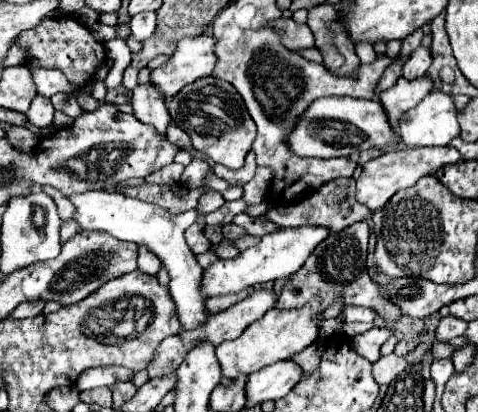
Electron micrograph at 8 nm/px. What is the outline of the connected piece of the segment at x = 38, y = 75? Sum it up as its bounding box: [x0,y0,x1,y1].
[31,69,91,97]

